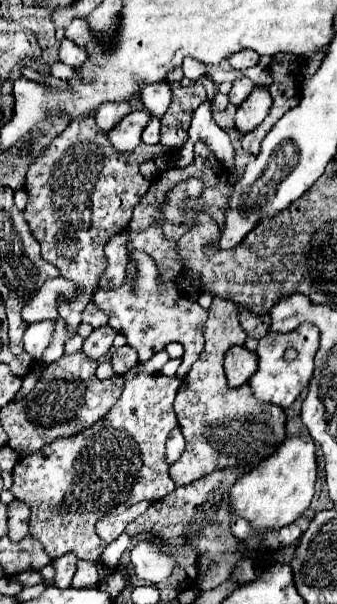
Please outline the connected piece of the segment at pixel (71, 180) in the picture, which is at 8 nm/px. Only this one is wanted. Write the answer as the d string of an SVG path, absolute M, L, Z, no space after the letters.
M103 103L95 111L95 117L91 115L83 121L71 121L67 129L59 133L29 165L27 171L25 191L29 201L23 211L25 221L41 245L43 259L59 267L61 275L73 281L81 293L72 301L61 300L59 303L59 316L67 324L69 337L81 324L82 313L90 302L91 293L97 289L107 267L107 257L103 251L105 243L109 237L127 231L135 205L151 185L143 175L139 175L139 165L149 157L153 159L155 155L165 155L169 151L161 143L151 147L141 143L131 153L119 153L113 149L105 133L109 133L131 111L133 109L129 103Z

